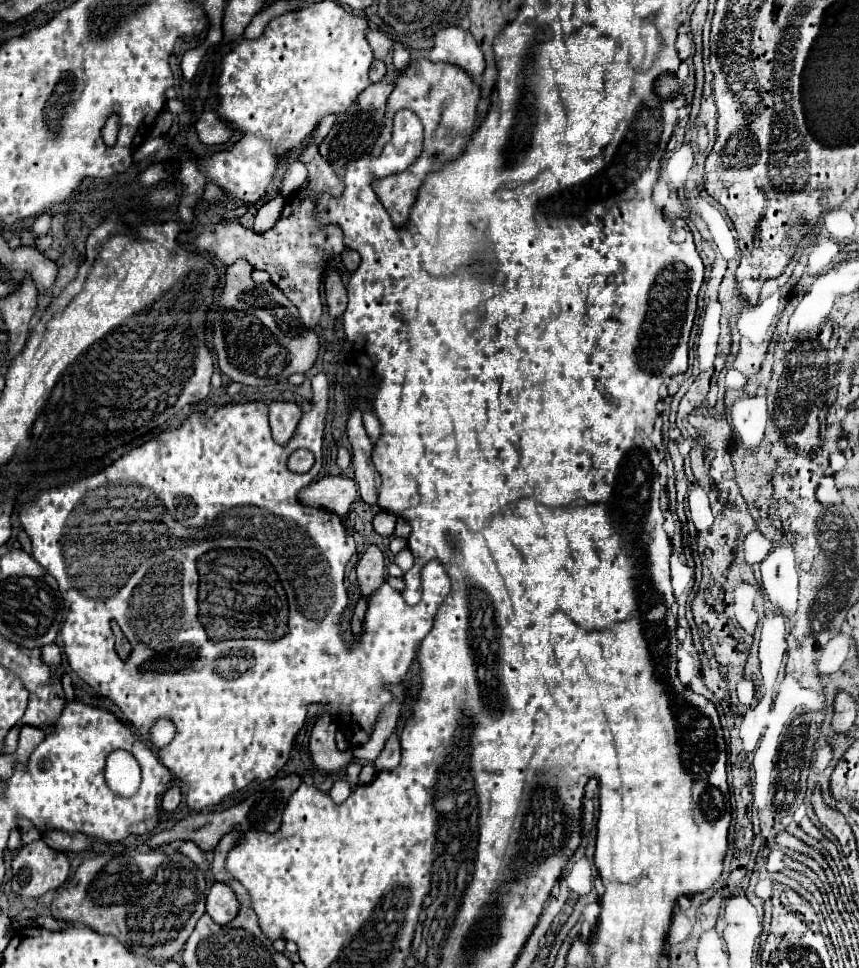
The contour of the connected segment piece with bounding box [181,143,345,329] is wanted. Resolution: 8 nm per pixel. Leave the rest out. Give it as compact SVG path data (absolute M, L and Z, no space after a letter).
M309 143L303 153L301 161L309 169L307 181L287 197L287 205L281 213L281 219L275 223L273 229L265 233L255 233L253 229L241 225L241 223L209 223L203 225L197 233L183 233L183 243L193 243L199 251L205 251L219 259L225 267L233 265L237 259L249 261L253 269L263 269L271 275L271 281L285 293L285 297L297 305L305 329L313 329L321 319L321 275L325 269L325 261L339 255L343 245L343 233L339 225L321 225L317 221L317 201L321 193L329 193L333 197L339 197L343 193L343 181L337 179L329 163L319 155L319 149L315 143Z

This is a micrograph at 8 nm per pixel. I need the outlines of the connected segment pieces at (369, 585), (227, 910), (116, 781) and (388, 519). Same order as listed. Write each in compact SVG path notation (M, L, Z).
M369 545L359 559L357 579L365 597L369 597L385 581L385 555L377 545Z
M215 883L207 895L207 913L215 923L229 923L239 913L235 893L225 883Z
M118 749L107 757L107 785L121 797L133 797L141 787L141 769L131 753Z
M379 513L373 517L373 529L381 535L381 537L393 537L393 531L395 531L395 521L397 517L393 513Z

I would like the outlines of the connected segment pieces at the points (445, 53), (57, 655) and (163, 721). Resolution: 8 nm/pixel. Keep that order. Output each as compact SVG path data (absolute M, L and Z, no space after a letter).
M447 27L435 35L435 45L431 49L433 63L451 63L461 67L469 77L477 79L485 71L483 53L469 31L461 27Z
M55 643L45 645L41 651L41 659L45 661L45 665L51 665L51 669L57 669L61 665L61 651Z
M159 717L151 728L151 741L160 749L172 741L175 732L176 727L168 717Z

